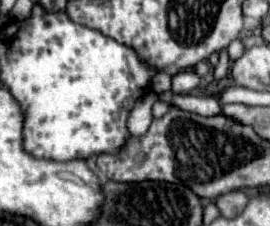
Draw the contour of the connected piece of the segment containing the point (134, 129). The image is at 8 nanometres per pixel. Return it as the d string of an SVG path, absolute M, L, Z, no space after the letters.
M148 92L132 108L132 112L128 116L128 132L132 136L142 136L148 130L148 126L152 124L152 104L156 100L158 100L158 96L154 92Z

